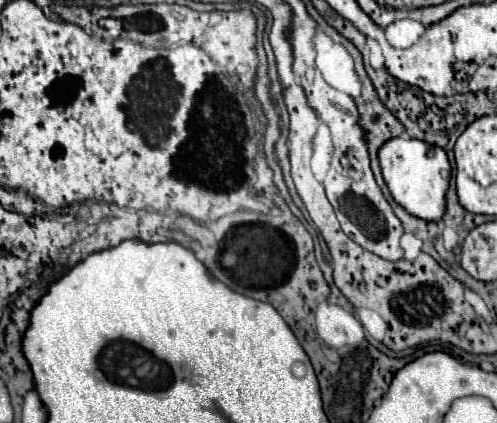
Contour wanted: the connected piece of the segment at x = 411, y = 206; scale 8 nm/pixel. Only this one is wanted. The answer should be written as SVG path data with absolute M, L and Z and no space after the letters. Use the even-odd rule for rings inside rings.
M399 135L399 137L387 139L379 147L377 155L379 155L383 179L393 199L419 219L439 221L441 215L445 213L445 191L451 177L451 165L449 165L447 153L437 145Z

